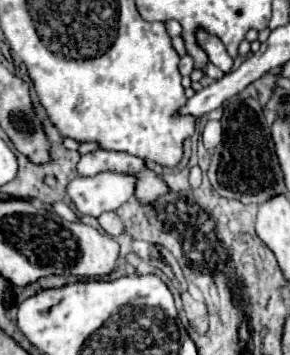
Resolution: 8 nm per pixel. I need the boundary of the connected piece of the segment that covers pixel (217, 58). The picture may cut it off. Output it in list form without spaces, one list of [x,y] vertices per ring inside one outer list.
[[[210,36],[210,38],[198,38],[198,42],[204,46],[204,50],[208,52],[208,58],[214,66],[218,66],[222,72],[230,72],[232,68],[232,58],[228,56],[228,52],[224,50],[224,44]]]

